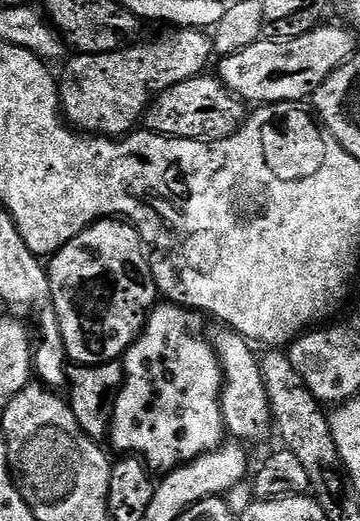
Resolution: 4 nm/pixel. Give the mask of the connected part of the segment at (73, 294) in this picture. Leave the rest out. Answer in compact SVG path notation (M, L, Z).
M122 218L93 222L51 255L46 269L69 363L97 366L123 359L158 302L146 247L132 223Z

